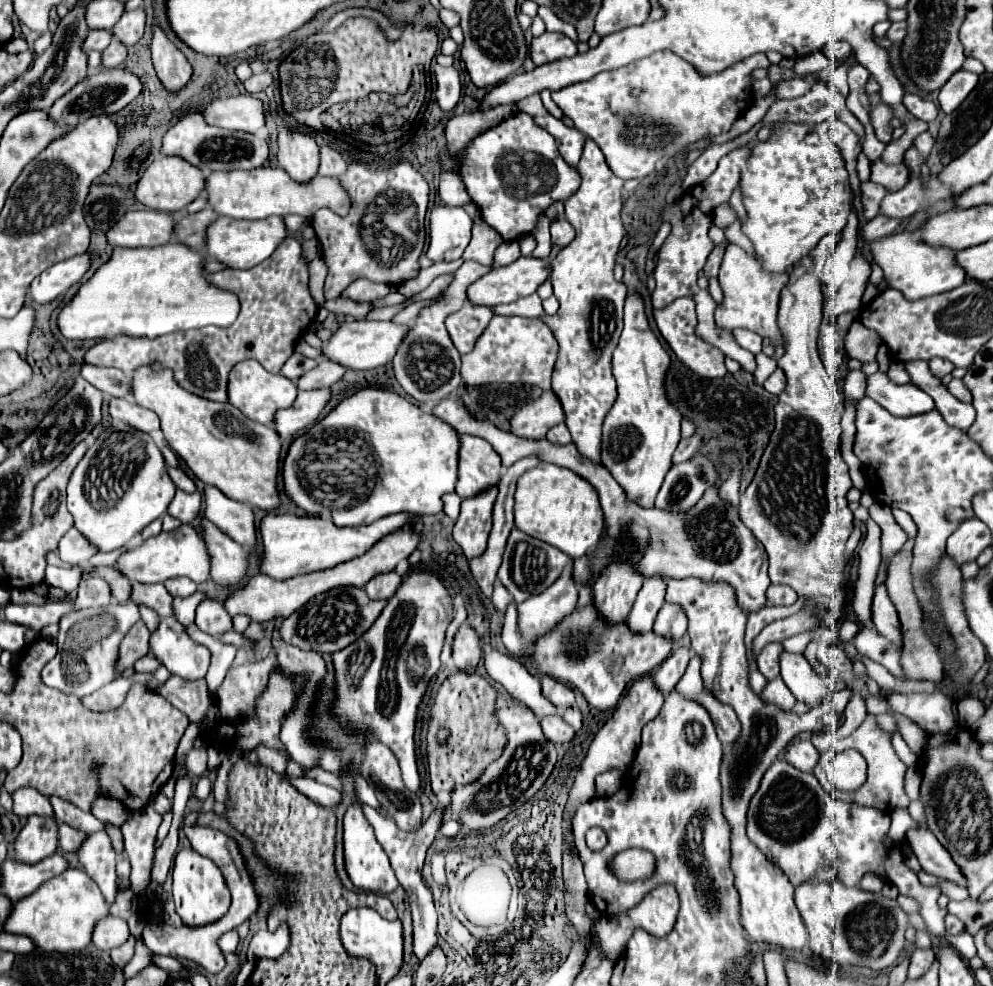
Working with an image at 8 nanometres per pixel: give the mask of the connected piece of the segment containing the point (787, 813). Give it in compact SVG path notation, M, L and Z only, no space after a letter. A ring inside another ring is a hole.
M778 758L764 774L758 792L754 794L748 810L748 838L790 878L790 882L802 884L812 878L820 866L832 866L848 886L858 886L864 874L876 874L892 882L902 896L910 896L920 906L920 916L926 922L926 930L938 938L946 940L958 954L966 960L976 956L974 938L968 932L952 936L944 928L946 910L940 910L938 886L924 886L916 872L910 868L892 866L890 848L886 846L891 819L889 813L878 808L868 808L852 802L842 802L832 798L830 792L822 788L818 778ZM866 822L884 822L884 824L866 824Z

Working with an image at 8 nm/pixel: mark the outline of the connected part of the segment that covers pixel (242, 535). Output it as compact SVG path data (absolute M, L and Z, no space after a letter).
M204 488L204 516L214 522L224 534L236 540L242 546L250 546L254 550L256 530L254 530L254 514L248 504L232 500L224 496L218 488Z

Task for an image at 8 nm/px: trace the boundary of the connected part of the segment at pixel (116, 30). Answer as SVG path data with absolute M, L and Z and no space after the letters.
M144 10L124 12L122 18L114 24L112 36L118 42L122 42L124 46L132 46L132 44L136 44L142 38L142 34L144 34L144 22L146 22Z

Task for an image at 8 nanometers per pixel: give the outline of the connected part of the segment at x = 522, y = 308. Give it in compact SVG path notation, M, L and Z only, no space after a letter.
M536 292L532 294L532 296L528 296L528 298L518 300L516 304L502 304L502 306L496 306L494 312L496 312L496 314L518 314L518 316L542 318L542 320L548 320L548 318L550 318L550 316L544 314L544 310L542 310L542 300Z

